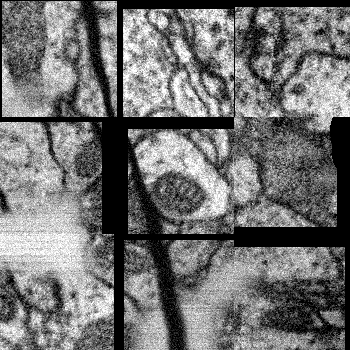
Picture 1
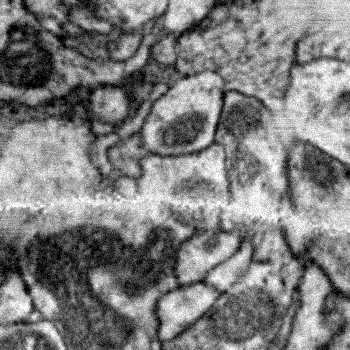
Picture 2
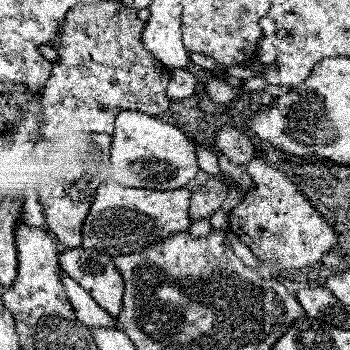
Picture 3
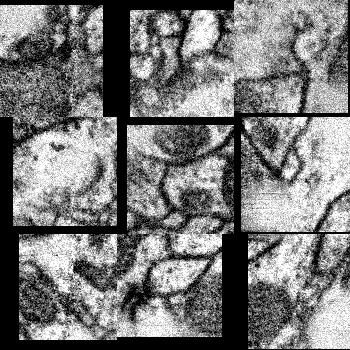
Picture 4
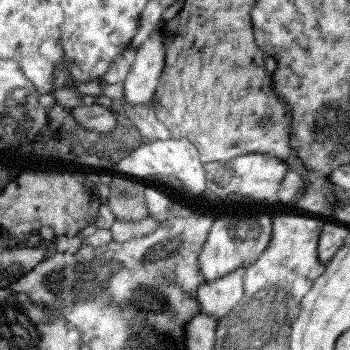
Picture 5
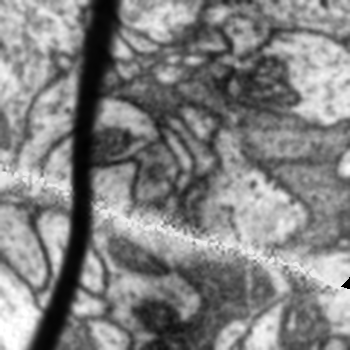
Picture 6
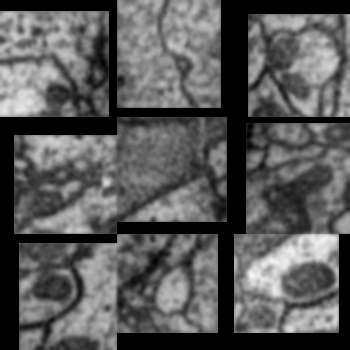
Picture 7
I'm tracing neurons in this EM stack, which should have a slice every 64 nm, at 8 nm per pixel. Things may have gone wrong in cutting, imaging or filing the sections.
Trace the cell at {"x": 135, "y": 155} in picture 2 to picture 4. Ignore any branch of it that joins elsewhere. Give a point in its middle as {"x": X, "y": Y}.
{"x": 137, "y": 181}

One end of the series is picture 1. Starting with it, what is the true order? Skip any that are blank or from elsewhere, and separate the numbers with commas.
1, 4, 7, 5, 6, 3, 2

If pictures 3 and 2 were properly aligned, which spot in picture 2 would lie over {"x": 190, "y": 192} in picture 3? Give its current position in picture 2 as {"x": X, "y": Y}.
{"x": 141, "y": 159}

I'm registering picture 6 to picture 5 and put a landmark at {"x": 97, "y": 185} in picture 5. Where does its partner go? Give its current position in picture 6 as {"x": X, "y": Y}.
{"x": 192, "y": 182}

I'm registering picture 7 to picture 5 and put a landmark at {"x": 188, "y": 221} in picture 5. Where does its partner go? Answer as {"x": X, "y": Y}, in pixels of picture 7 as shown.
{"x": 344, "y": 154}

